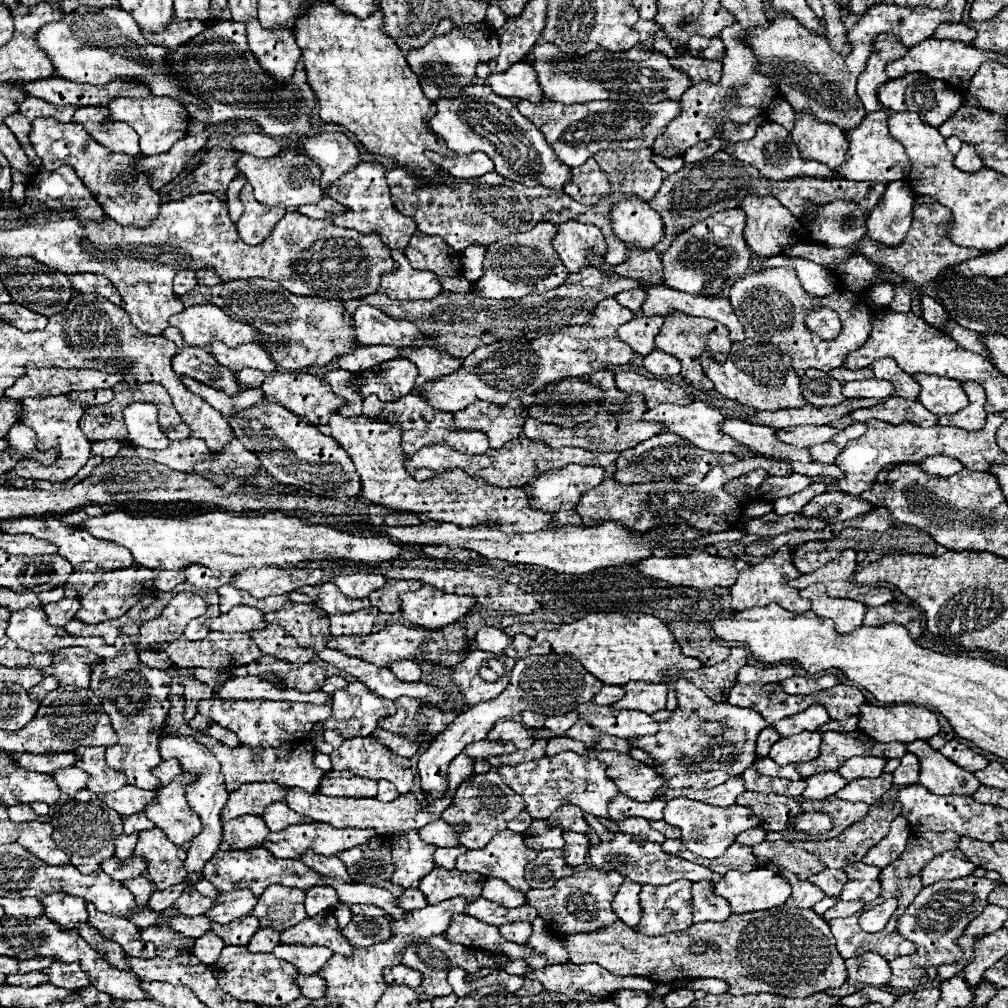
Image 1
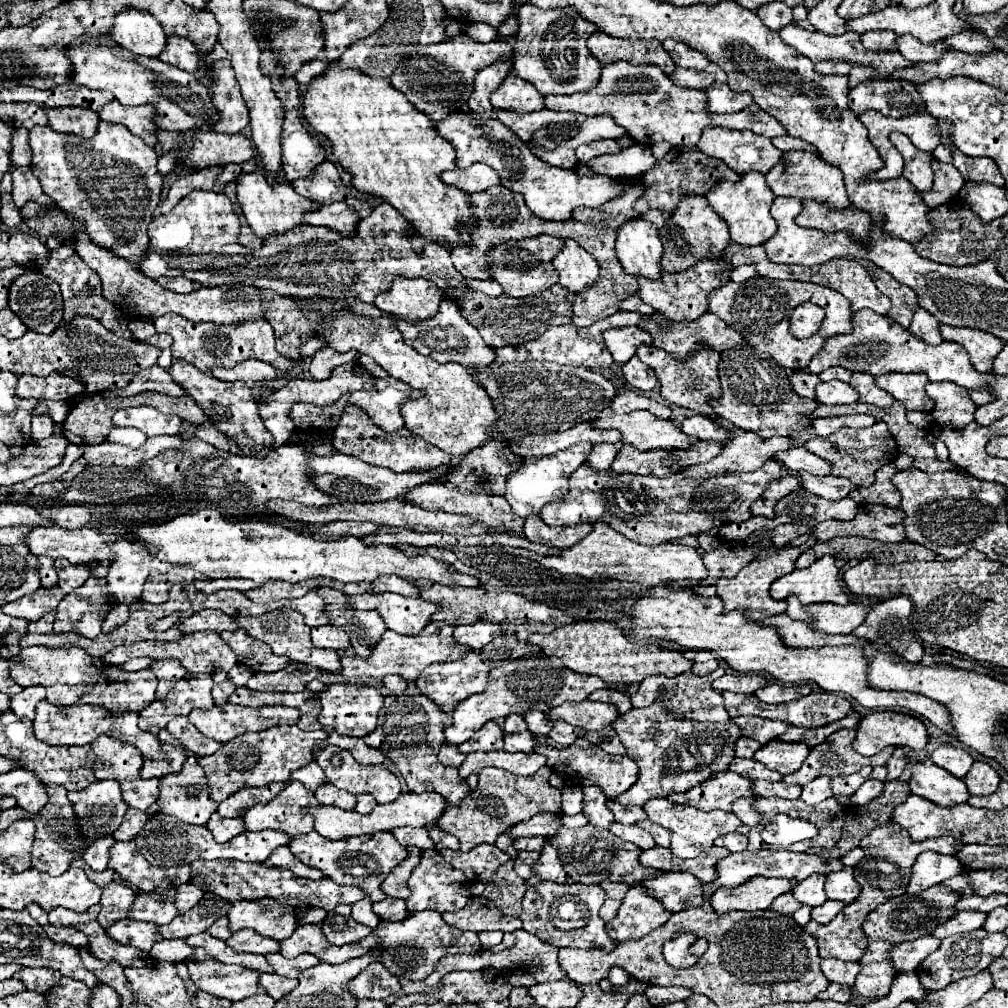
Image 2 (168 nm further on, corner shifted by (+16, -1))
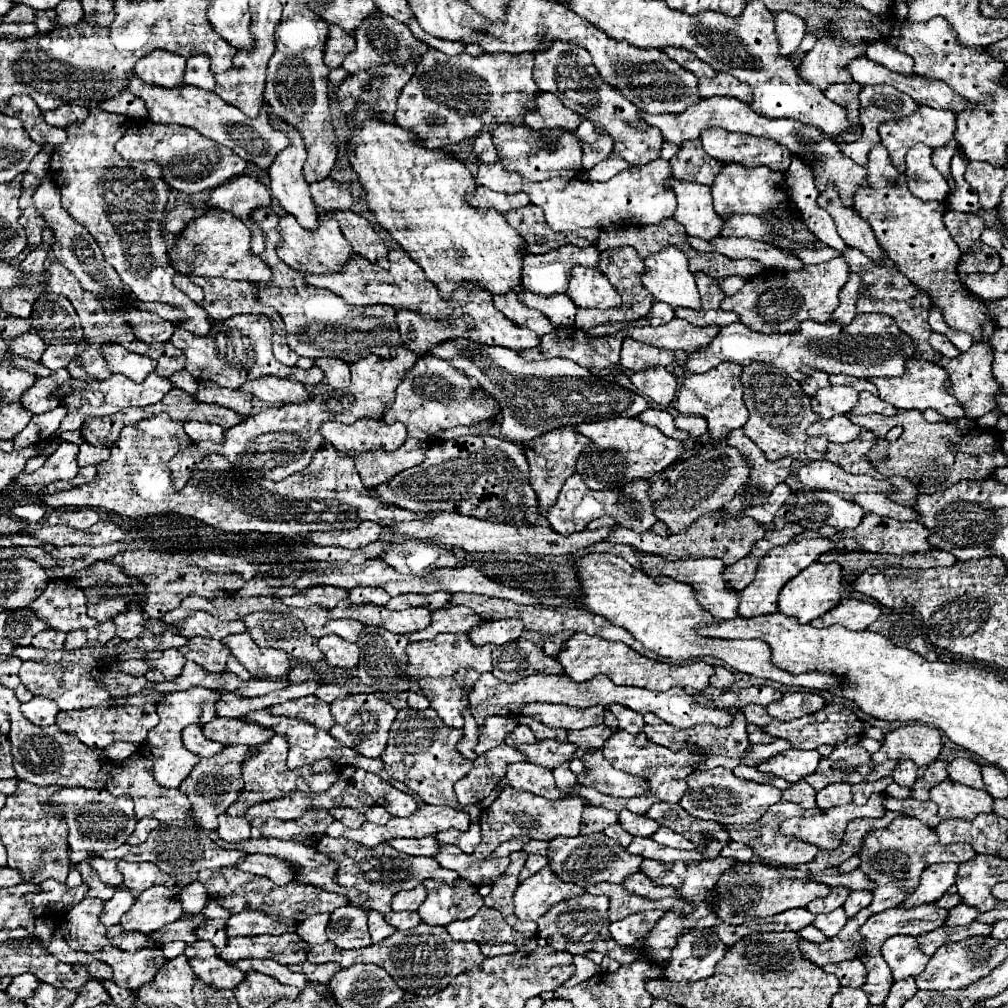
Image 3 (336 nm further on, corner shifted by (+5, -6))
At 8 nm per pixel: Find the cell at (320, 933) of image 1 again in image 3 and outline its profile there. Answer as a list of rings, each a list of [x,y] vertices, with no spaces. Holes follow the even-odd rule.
[[[419,923],[419,927],[413,927],[411,931],[395,931],[391,937],[363,947],[363,949],[339,949],[331,941],[325,941],[321,945],[313,945],[307,953],[307,961],[311,963],[327,963],[335,961],[341,967],[351,967],[357,963],[373,963],[389,971],[389,975],[395,979],[395,983],[409,993],[431,997],[437,991],[445,989],[453,977],[463,973],[465,969],[479,965],[483,961],[483,953],[479,951],[477,943],[459,943],[447,935],[445,927],[431,927],[425,923]]]

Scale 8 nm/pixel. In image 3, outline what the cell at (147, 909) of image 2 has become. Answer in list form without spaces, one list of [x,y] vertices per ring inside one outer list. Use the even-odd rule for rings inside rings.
[[[163,885],[145,889],[123,915],[119,925],[125,931],[149,935],[181,917],[183,909],[179,899],[179,893],[173,893],[173,889]]]

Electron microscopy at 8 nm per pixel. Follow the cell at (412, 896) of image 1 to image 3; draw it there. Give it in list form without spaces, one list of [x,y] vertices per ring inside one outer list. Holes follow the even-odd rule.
[[[391,911],[391,913],[387,913],[385,915],[385,919],[387,919],[387,923],[389,925],[393,925],[395,929],[413,929],[413,927],[417,927],[419,923],[421,923],[421,917],[417,915],[417,911],[403,911],[403,913],[395,913],[395,911]]]

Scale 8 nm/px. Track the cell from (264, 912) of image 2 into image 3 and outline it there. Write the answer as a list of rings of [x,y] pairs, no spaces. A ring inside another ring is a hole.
[[[243,911],[225,923],[225,933],[228,936],[254,936],[254,935],[283,935],[283,931],[295,931],[297,923],[287,919],[271,919],[261,911]]]

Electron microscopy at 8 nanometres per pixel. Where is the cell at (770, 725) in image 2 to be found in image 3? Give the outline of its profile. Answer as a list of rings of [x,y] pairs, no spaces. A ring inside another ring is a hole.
[[[747,725],[747,733],[749,733],[749,741],[753,745],[757,745],[757,743],[771,743],[773,741],[767,733],[759,731],[759,727],[755,727],[755,725]]]

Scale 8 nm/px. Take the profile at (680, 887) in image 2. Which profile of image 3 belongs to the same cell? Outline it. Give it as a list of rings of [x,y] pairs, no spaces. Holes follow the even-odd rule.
[[[639,873],[627,875],[627,879],[623,879],[621,885],[623,885],[627,891],[631,891],[631,893],[635,893],[635,895],[641,895],[641,897],[647,897],[647,899],[679,897],[675,891],[671,891],[671,887],[655,887],[645,875],[639,875]]]

